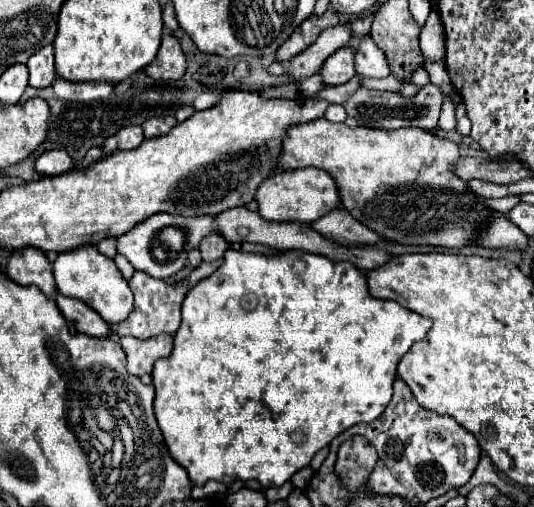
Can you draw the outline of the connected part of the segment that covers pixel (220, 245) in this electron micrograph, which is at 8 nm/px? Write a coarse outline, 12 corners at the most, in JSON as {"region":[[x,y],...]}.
{"region":[[217,234],[199,246],[205,262],[215,262],[229,244]]}

